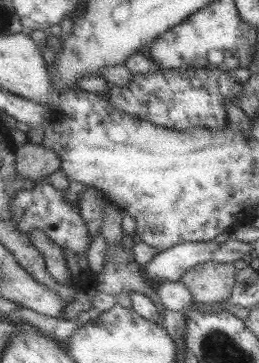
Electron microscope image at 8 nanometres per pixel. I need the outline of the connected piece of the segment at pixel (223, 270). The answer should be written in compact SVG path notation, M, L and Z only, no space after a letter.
M200 263L194 265L182 278L193 301L217 306L228 300L234 287L237 269L230 263Z

